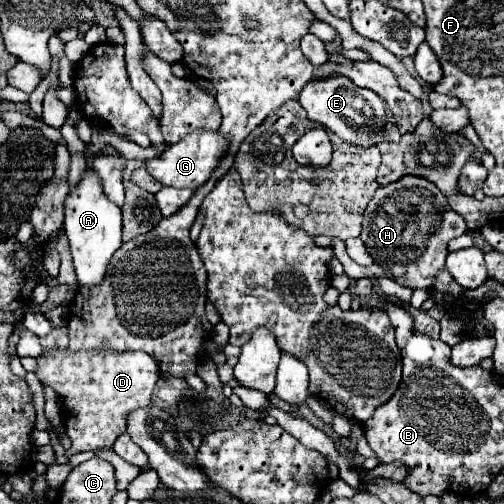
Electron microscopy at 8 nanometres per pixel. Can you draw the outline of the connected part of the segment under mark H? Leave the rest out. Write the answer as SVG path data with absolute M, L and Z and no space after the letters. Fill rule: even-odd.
M402 177L378 189L366 209L360 239L366 241L368 253L376 257L376 263L394 273L400 285L426 289L434 285L436 275L444 269L448 241L462 233L466 233L466 223L450 209L446 197L434 183L422 177Z

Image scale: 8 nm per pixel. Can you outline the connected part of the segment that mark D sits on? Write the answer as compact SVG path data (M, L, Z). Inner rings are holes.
M70 349L46 353L38 357L38 369L36 377L52 387L58 397L64 403L66 409L66 433L72 439L72 447L65 455L70 458L78 451L94 451L100 447L112 447L114 441L124 433L126 429L126 413L146 407L152 397L152 389L156 381L160 379L161 373L158 364L150 355L136 351L136 353L112 353L112 351L80 351L72 353Z

